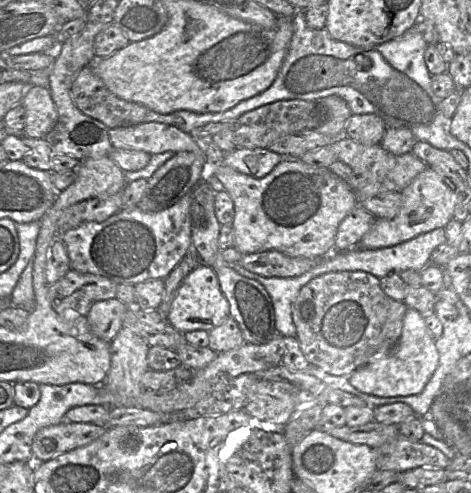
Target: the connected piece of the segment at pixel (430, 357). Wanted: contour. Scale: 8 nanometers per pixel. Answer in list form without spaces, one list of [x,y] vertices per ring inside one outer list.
[[[407,308],[399,339],[346,375],[350,384],[367,393],[377,395],[406,396],[418,394],[437,367],[439,354],[435,339],[429,333],[424,316],[413,308]]]

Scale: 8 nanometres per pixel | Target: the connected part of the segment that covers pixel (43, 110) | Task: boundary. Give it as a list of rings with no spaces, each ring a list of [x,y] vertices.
[[[24,85],[21,104],[25,109],[24,134],[44,139],[57,123],[58,113],[49,89]]]

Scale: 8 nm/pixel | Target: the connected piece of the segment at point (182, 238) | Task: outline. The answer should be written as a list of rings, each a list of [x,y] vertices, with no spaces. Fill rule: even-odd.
[[[193,192],[159,212],[122,209],[103,222],[87,222],[65,232],[62,239],[71,269],[108,278],[117,285],[164,280],[192,252],[190,206]]]

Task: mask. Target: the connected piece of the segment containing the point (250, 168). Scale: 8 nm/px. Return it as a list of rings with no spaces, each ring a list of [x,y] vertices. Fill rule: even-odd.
[[[235,148],[225,153],[223,164],[259,179],[269,174],[282,160],[283,157],[280,154],[267,148]]]

